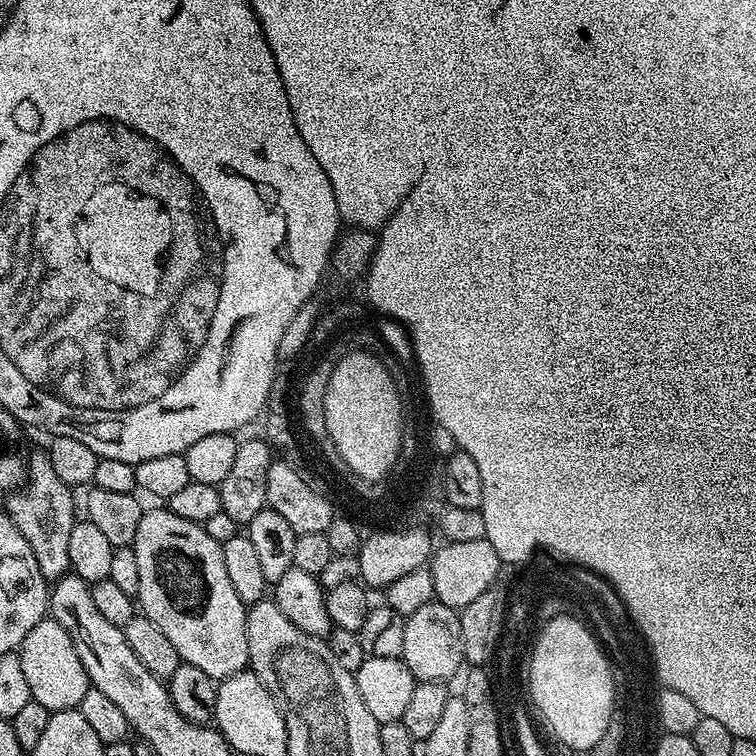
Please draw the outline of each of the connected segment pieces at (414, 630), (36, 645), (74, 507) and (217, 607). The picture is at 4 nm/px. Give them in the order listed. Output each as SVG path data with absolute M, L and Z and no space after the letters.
M434 598L429 604L418 606L414 614L404 617L402 659L412 677L418 682L421 680L451 681L451 676L466 664L462 650L459 611L441 604Z
M51 618L40 620L38 626L34 626L34 630L30 630L30 634L26 634L18 651L22 670L26 673L26 682L30 686L30 694L34 700L37 700L42 706L46 706L49 713L79 709L82 694L86 694L86 690L90 686L88 675L82 666L82 658L78 658L78 650L74 650L74 642L70 638L70 634L66 634L66 630L62 630L62 626L56 620Z
M44 450L27 457L26 483L6 496L8 517L22 538L26 538L38 562L38 570L48 582L55 582L70 572L70 530L78 519L78 500L72 496L75 496L73 489L54 474L54 466L50 466L50 458Z
M167 506L152 508L143 513L138 522L138 534L134 534L130 545L134 550L134 558L138 558L138 590L135 599L138 601L139 611L178 650L181 661L190 666L198 666L210 674L213 680L219 682L225 676L232 676L236 672L243 672L249 667L248 663L248 627L246 618L248 608L238 598L234 585L230 582L230 574L226 574L226 558L224 546L214 542L204 525L190 522L187 518L180 518Z

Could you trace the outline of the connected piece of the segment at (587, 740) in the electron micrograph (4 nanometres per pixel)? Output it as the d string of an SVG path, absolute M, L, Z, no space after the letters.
M556 616L543 621L544 629L537 634L530 648L528 663L529 694L531 707L540 711L542 719L548 723L550 731L556 735L559 743L574 750L590 750L606 734L610 726L611 714L615 706L614 678L612 665L601 642L594 635L593 629L583 619L575 620L572 616Z

